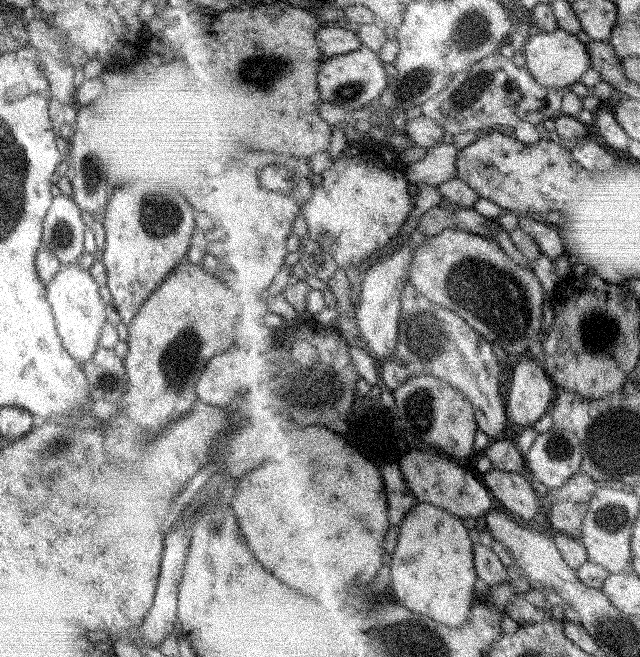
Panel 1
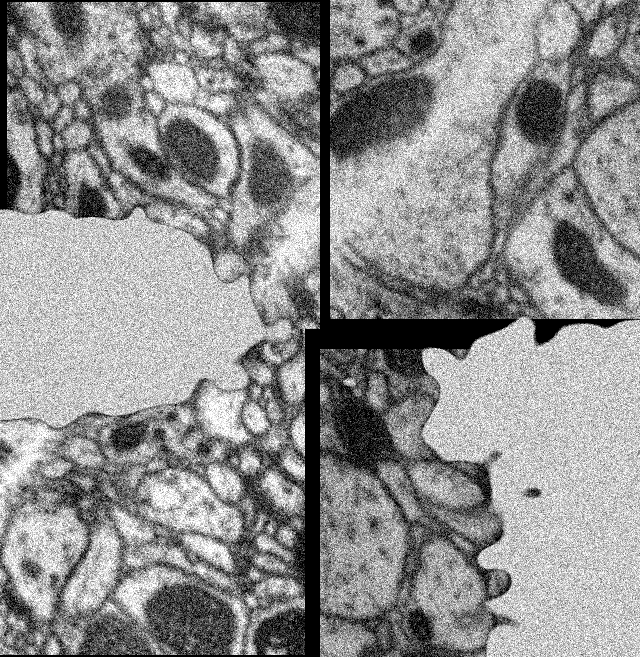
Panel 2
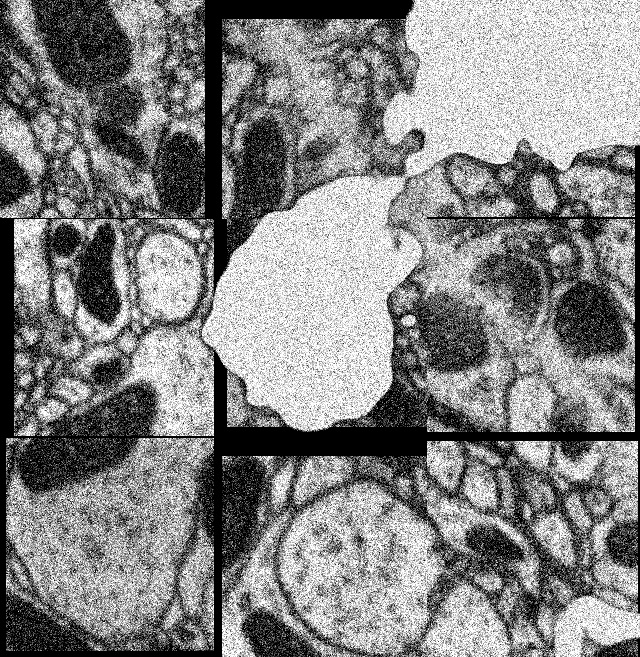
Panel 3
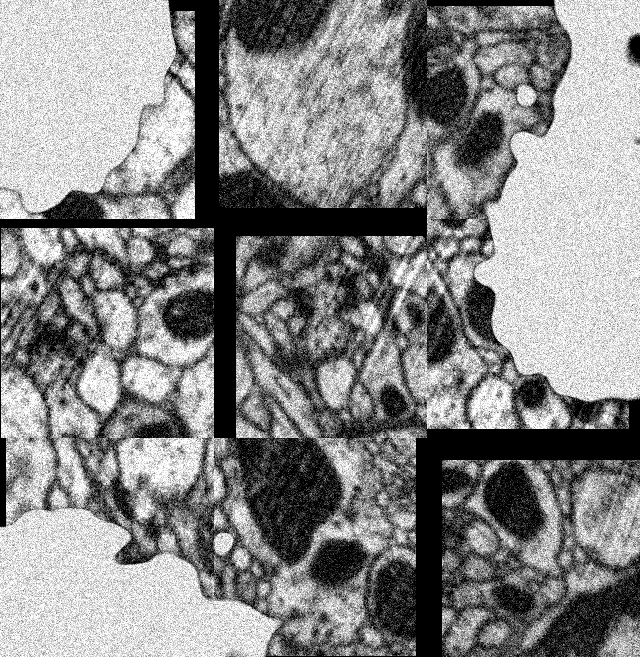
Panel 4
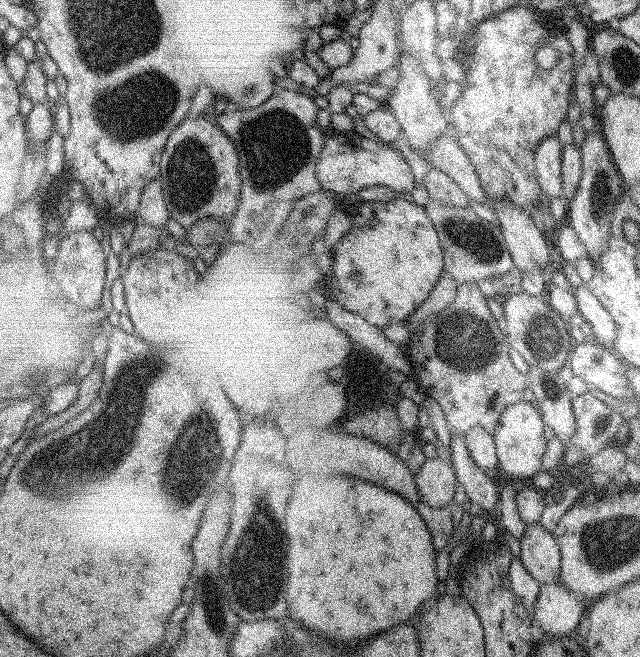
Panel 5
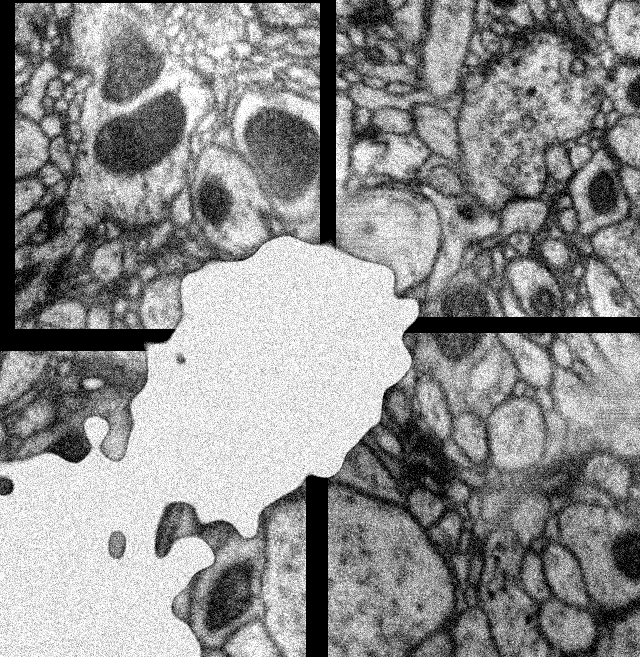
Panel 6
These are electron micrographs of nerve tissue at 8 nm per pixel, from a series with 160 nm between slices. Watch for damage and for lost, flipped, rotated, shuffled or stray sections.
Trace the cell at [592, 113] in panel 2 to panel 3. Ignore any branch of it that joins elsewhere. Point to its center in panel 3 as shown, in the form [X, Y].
[323, 470]

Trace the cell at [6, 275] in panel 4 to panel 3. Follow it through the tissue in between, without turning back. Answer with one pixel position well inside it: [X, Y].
[443, 455]

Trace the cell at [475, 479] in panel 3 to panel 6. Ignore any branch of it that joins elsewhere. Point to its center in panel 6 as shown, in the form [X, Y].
[469, 432]

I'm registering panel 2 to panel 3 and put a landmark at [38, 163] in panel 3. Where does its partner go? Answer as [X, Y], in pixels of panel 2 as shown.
[31, 166]

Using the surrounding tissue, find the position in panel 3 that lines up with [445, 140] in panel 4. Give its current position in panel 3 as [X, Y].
[259, 181]

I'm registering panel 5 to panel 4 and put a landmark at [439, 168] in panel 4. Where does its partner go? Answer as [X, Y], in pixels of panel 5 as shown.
[245, 166]

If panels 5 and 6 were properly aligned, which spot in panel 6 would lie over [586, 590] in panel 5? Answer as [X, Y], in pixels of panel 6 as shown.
[608, 595]

